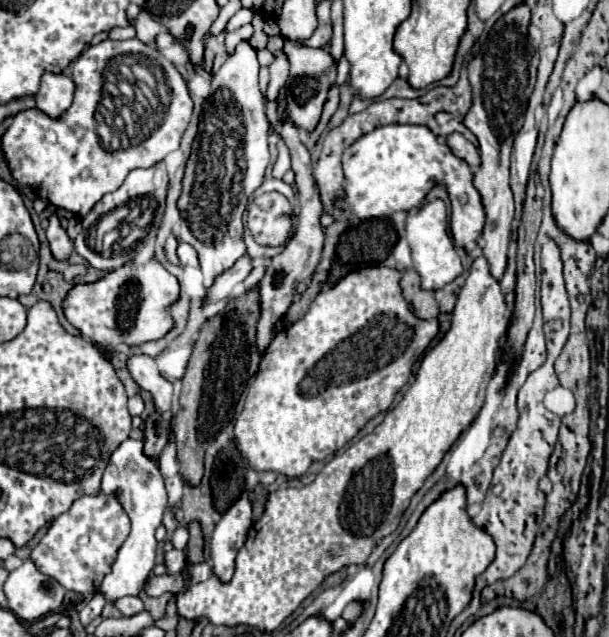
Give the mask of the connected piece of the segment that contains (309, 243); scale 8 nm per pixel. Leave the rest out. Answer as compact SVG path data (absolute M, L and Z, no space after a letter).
M284 121L282 129L280 129L280 137L284 139L284 143L288 145L290 151L290 159L292 159L292 171L296 173L296 189L298 189L298 199L300 199L300 211L298 211L298 221L296 221L296 231L292 235L292 239L286 243L284 251L276 257L272 257L270 267L266 269L264 279L260 281L260 297L262 297L262 317L258 321L258 349L264 351L272 337L274 337L274 323L278 319L282 319L292 303L292 297L296 293L296 287L300 281L308 279L320 261L322 255L322 247L324 247L324 227L320 225L320 215L322 215L322 203L320 203L320 193L316 189L316 181L312 177L312 159L310 159L310 151L302 145L300 141L300 131L290 123Z

